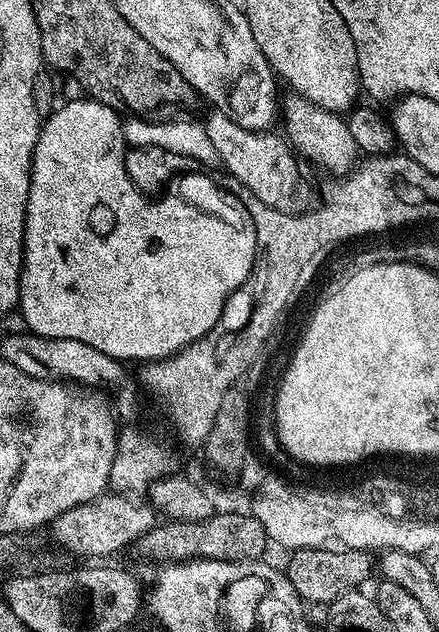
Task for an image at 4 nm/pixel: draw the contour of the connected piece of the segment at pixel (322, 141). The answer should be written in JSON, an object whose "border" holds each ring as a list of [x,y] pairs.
{"border":[[[292,91],[286,92],[279,105],[279,117],[285,120],[284,136],[288,143],[302,158],[318,161],[327,173],[340,175],[350,172],[358,164],[359,150],[351,131],[347,131],[347,120],[340,113],[332,113]]]}

